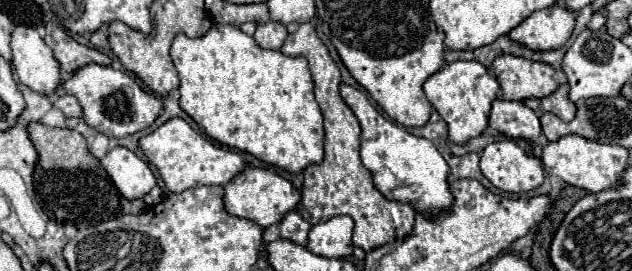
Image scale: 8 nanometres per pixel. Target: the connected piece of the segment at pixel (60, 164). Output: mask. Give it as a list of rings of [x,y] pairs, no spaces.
[[[30,123],[28,133],[38,149],[40,163],[34,171],[36,197],[52,221],[66,221],[80,227],[98,225],[112,217],[122,215],[122,195],[114,187],[106,169],[88,151],[86,139],[74,129],[52,129],[42,123]]]

